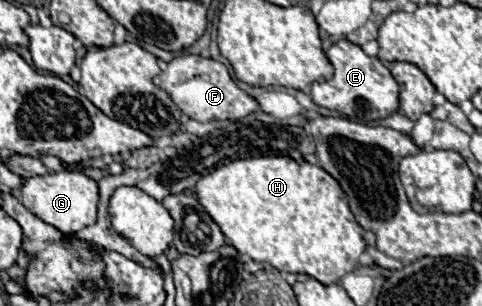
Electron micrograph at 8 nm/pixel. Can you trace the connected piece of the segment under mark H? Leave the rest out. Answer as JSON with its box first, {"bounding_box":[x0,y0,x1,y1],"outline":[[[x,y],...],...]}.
{"bounding_box":[195,156,367,284],"outline":[[[291,156],[233,160],[203,176],[195,194],[231,246],[281,272],[309,274],[321,284],[335,284],[357,266],[367,246],[339,182],[321,166],[299,164]]]}

